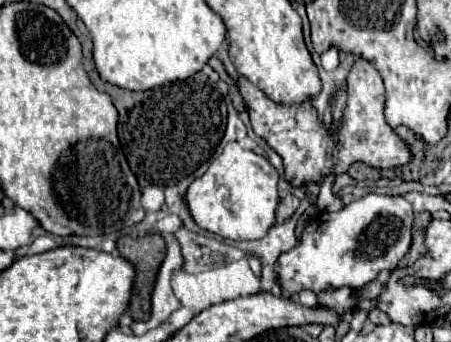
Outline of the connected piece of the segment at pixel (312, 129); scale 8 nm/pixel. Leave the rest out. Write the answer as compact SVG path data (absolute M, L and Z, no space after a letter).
M357 60L357 78L353 76L349 78L349 82L353 84L349 84L347 90L345 118L339 128L339 138L335 142L329 130L319 122L311 102L299 104L297 108L279 106L271 102L257 86L247 82L247 78L237 78L237 86L241 96L245 98L255 134L265 138L267 144L283 158L285 176L291 184L321 182L323 176L329 172L347 172L353 162L365 162L375 168L393 168L411 160L411 152L405 142L385 122L385 86L375 66L367 60Z

